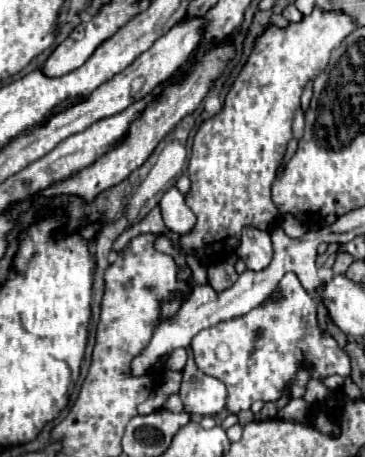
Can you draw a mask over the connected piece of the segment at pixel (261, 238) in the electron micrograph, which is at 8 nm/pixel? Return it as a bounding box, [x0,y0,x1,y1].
[236,227,272,271]

